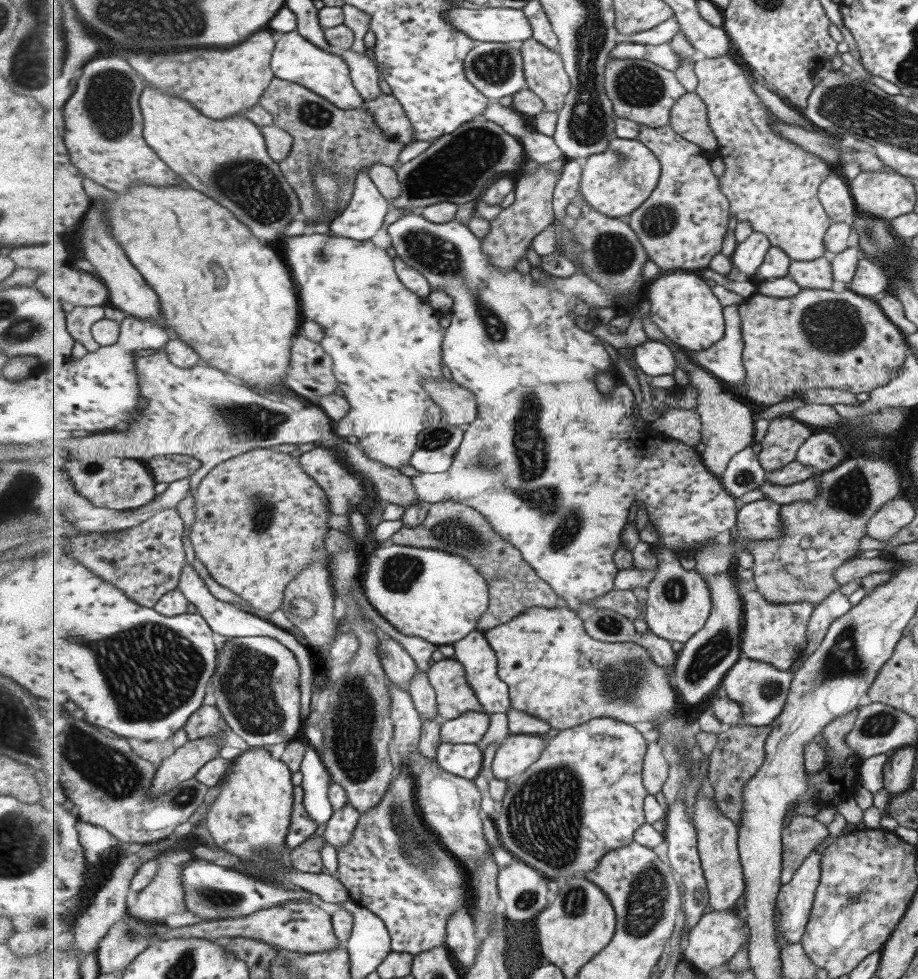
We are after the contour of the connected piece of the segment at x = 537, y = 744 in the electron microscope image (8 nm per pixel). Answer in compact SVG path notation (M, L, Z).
M508 735L499 745L492 761L494 776L512 781L537 763L548 745L540 735Z

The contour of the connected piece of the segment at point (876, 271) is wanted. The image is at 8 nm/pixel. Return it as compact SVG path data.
M861 256L853 279L847 284L847 290L874 299L887 288L887 271L877 262Z

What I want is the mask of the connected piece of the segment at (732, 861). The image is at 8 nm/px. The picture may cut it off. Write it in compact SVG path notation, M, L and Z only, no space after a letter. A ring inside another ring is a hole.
M710 784L700 787L694 819L696 820L695 826L699 830L698 849L700 850L700 859L711 893L710 906L713 911L733 909L738 900L744 896L747 886L740 859L740 850L738 849L738 825L722 813L716 803Z

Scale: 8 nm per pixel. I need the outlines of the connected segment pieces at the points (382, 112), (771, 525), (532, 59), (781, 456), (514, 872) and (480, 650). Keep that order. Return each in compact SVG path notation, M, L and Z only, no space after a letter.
M382 92L377 98L365 102L363 108L374 114L375 120L387 133L387 137L406 144L406 146L414 143L415 128L413 128L413 123L404 106L393 93Z
M767 498L743 505L733 534L745 540L781 540L785 536L781 508Z
M534 37L519 45L519 49L524 59L527 88L544 100L545 112L559 113L572 89L562 56Z
M792 416L769 421L766 435L761 440L760 463L769 473L775 472L798 457L801 445L812 435L811 426Z
M523 862L500 869L498 887L502 912L510 920L535 920L549 904L548 877Z
M475 629L469 636L454 643L453 647L455 648L453 658L463 664L472 687L483 703L485 712L491 714L493 712L503 712L507 714L512 709L510 686L498 675L498 655L495 649L491 647L485 632Z

